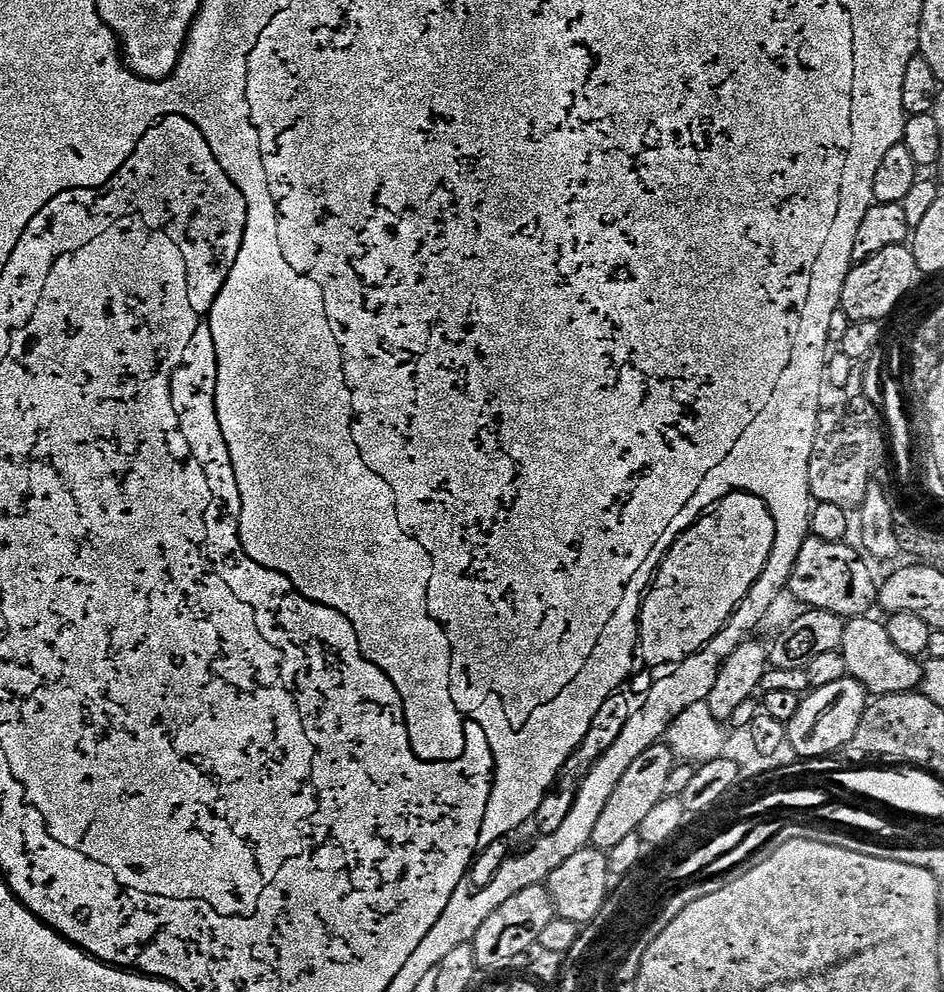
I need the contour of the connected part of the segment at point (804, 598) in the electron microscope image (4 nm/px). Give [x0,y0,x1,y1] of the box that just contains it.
[787,538,878,621]

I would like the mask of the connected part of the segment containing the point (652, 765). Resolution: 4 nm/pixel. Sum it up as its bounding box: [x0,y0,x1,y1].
[590,742,677,853]

